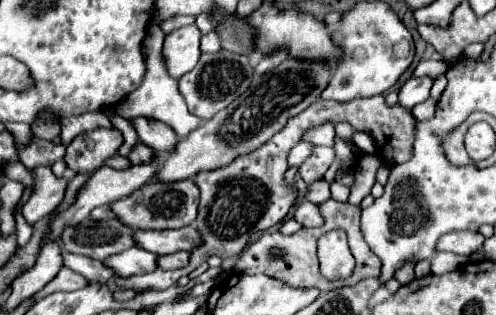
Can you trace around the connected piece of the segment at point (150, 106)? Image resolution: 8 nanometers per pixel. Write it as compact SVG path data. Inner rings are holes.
M153 18L151 24L155 24L155 26L149 28L147 38L145 38L145 42L143 42L143 54L145 54L145 64L147 64L145 78L143 78L141 86L139 86L133 94L129 94L123 102L119 102L119 104L115 106L115 112L117 112L119 116L127 118L127 120L129 120L129 118L137 118L137 116L161 120L161 122L169 124L179 136L187 136L191 130L195 130L197 126L201 126L201 120L195 118L195 116L187 110L185 100L183 100L183 96L181 96L179 90L177 90L177 80L169 78L167 68L165 68L165 60L163 60L163 52L161 52L165 34L163 34L161 28L157 26L157 18Z

